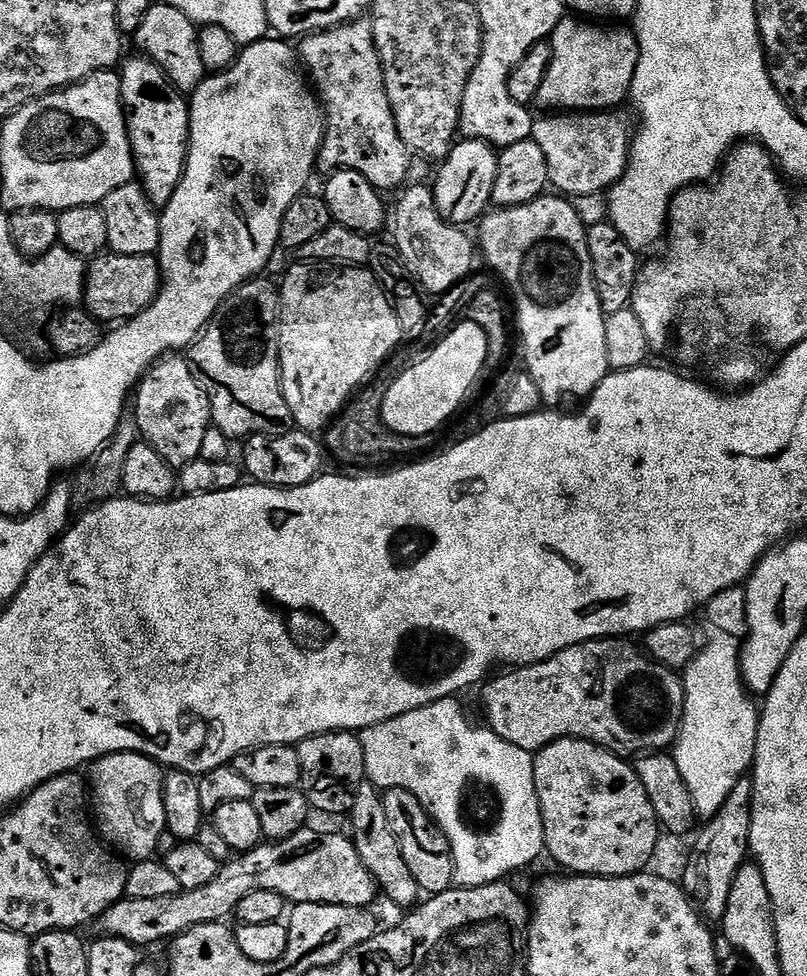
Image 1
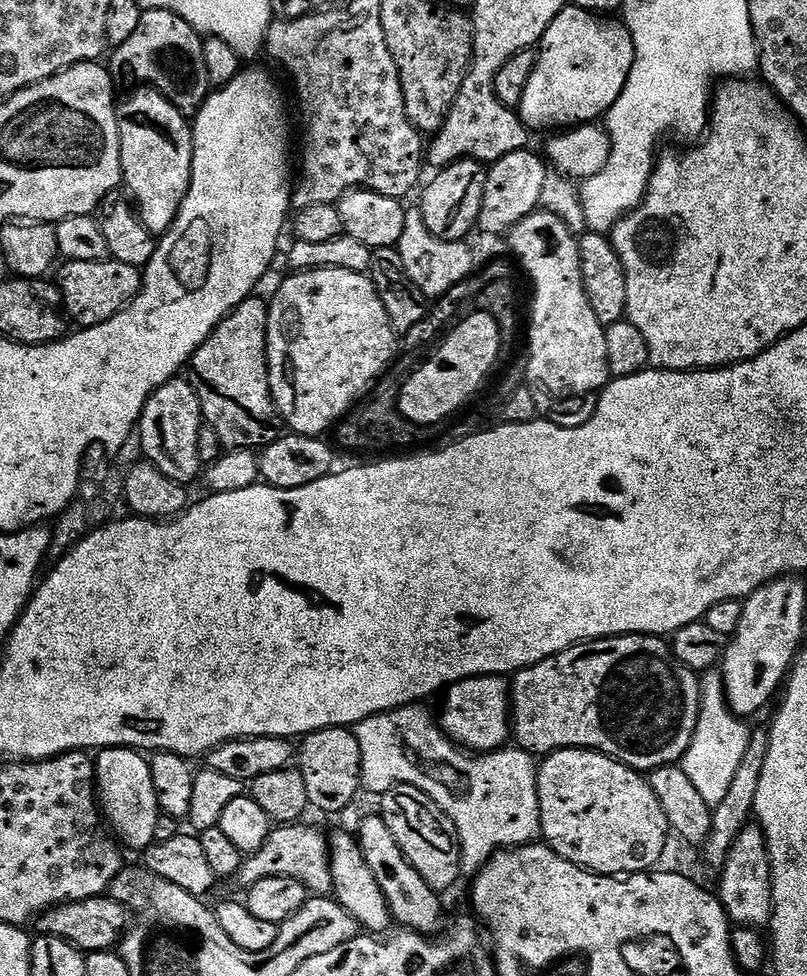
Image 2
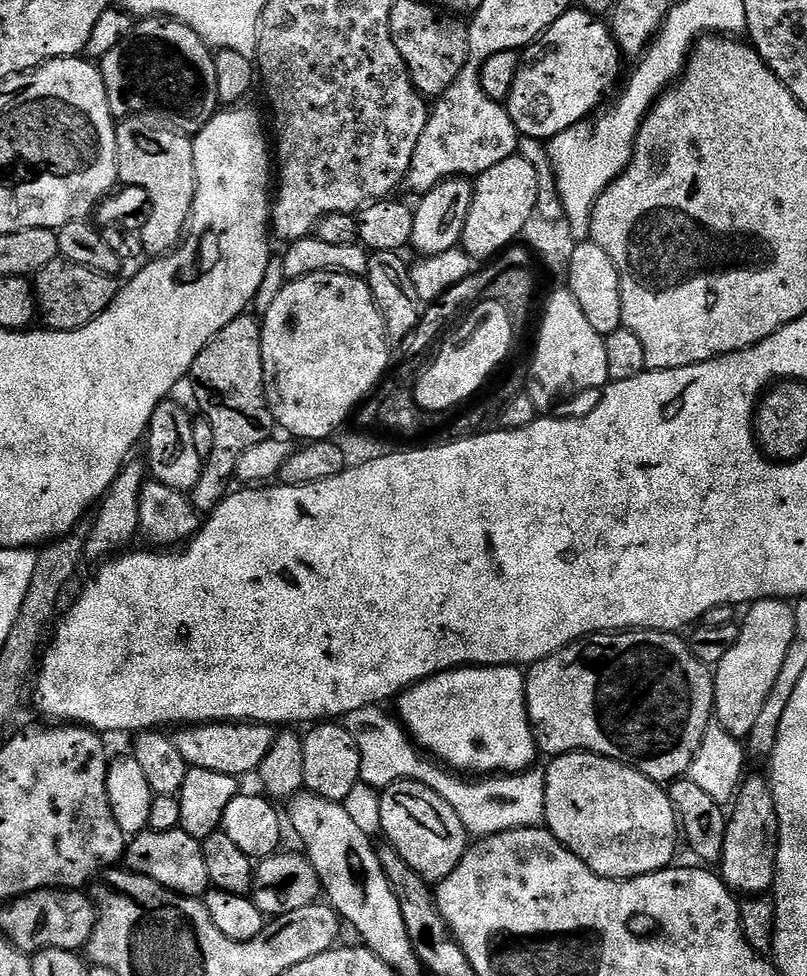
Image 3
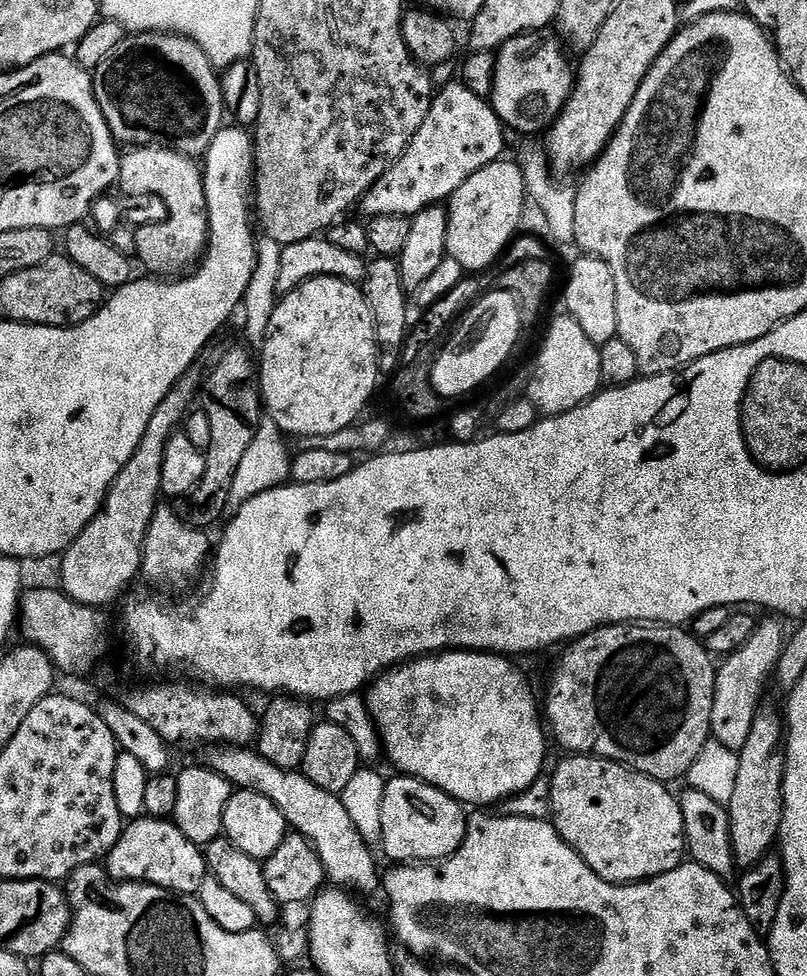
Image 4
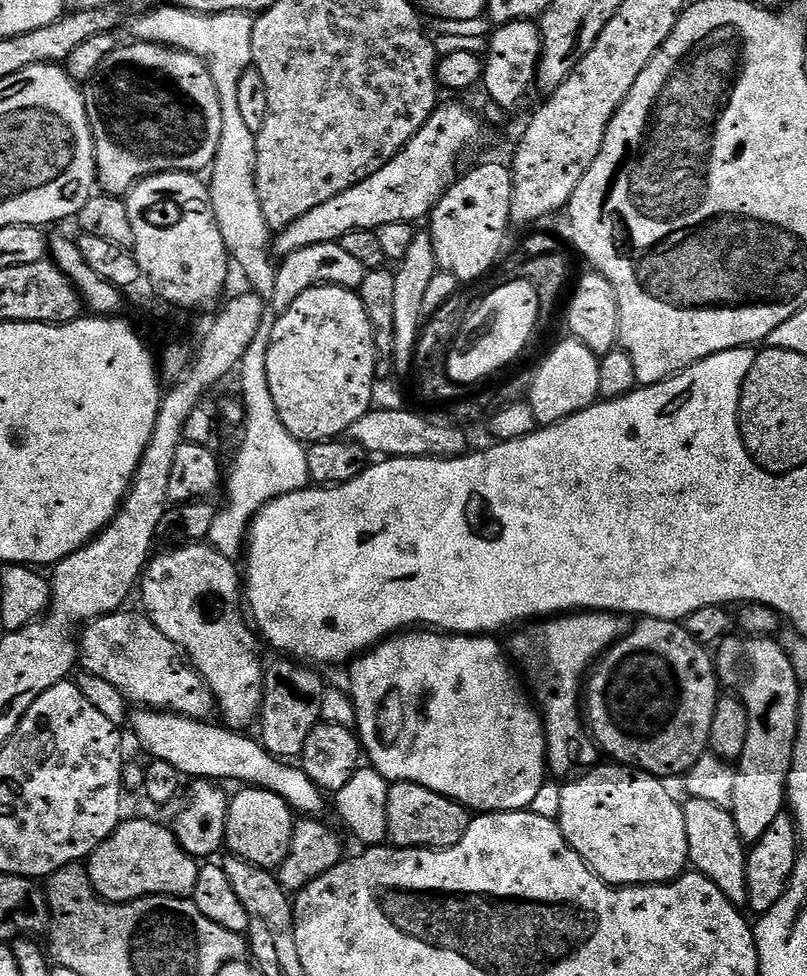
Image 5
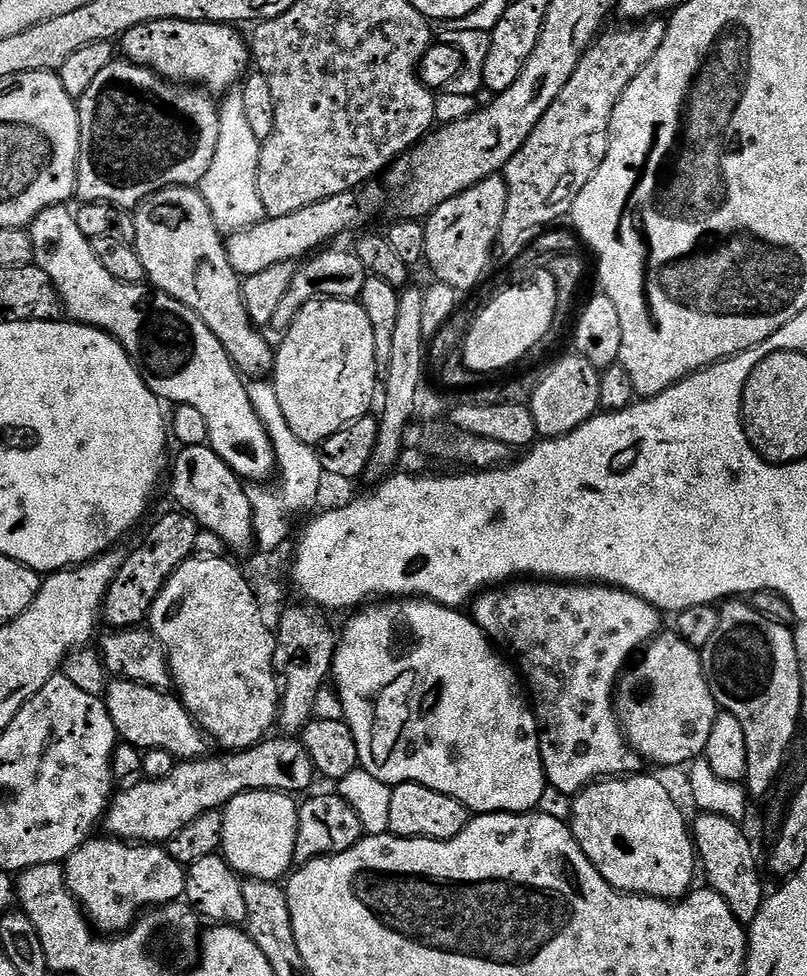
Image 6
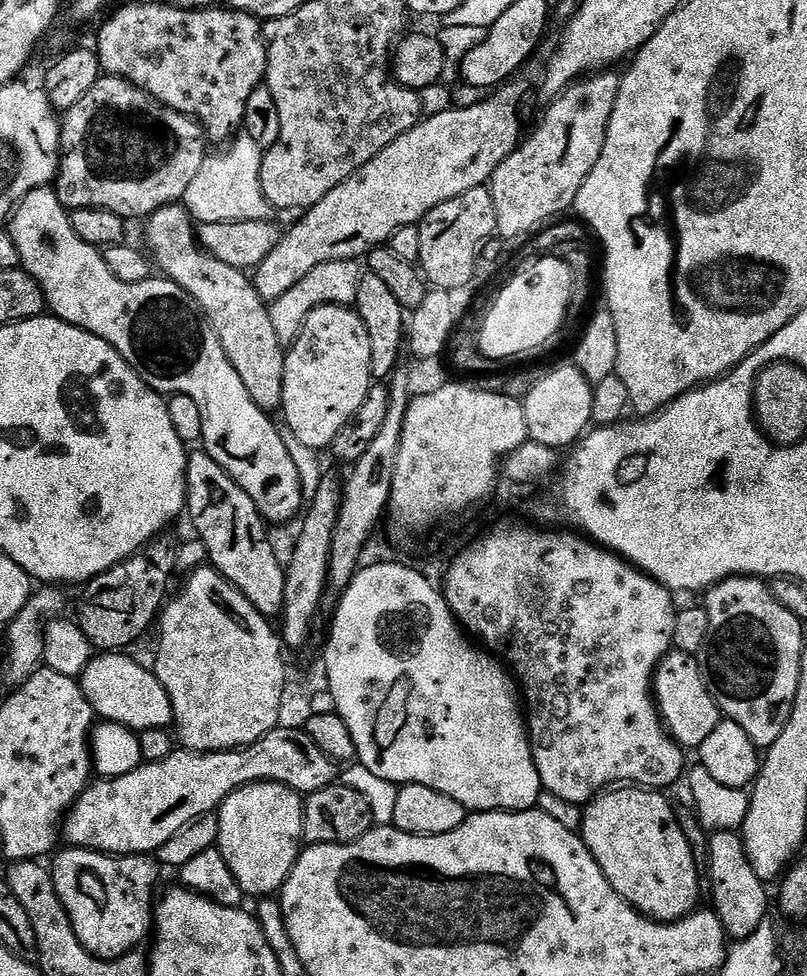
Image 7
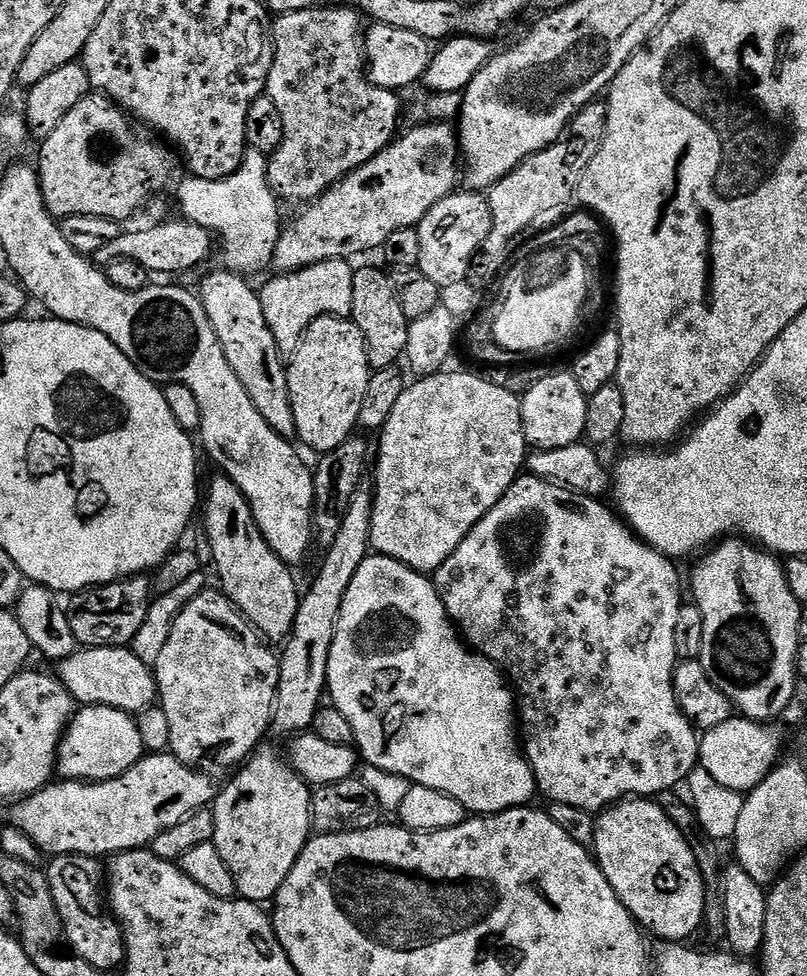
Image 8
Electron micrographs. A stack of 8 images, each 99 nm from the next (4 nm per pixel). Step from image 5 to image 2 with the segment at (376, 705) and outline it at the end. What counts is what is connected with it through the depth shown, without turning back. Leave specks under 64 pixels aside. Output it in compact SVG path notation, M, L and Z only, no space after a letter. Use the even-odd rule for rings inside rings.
M471 676L443 693L444 713L438 723L454 744L473 753L495 752L510 740L510 684L504 676Z

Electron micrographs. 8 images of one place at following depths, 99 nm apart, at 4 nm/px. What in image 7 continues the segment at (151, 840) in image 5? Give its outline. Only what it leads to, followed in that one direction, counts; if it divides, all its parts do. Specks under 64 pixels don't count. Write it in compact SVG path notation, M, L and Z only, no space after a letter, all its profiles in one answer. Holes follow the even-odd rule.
M65 847L65 852L57 851L51 857L50 871L54 890L78 934L78 942L99 960L117 960L128 952L135 952L144 939L149 939L154 928L154 899L152 891L160 880L162 868L151 855L110 856L106 852L96 852L92 848Z

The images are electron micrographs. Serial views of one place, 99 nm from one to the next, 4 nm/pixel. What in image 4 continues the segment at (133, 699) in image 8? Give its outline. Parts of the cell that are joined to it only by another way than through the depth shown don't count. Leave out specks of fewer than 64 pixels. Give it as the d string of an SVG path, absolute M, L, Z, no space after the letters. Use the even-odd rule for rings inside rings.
M212 746L207 749L207 752L207 767L222 774L222 778L226 778L232 783L233 789L262 794L266 798L270 798L270 802L274 802L274 806L278 806L278 810L282 810L289 829L295 835L305 836L314 846L314 850L324 867L324 875L333 885L344 890L351 890L356 894L361 894L360 892L379 893L381 891L382 876L379 871L376 873L376 860L372 857L371 852L373 849L368 842L363 840L362 834L356 832L354 821L350 819L350 815L337 793L322 790L322 786L314 786L314 782L310 782L310 778L306 778L303 771L279 768L274 766L274 762L266 762L266 758L262 758L259 751L253 750L251 747Z

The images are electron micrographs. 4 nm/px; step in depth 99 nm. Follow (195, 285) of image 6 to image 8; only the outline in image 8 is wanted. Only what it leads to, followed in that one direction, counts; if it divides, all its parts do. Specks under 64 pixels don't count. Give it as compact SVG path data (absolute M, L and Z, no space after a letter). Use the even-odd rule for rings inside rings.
M231 270L223 271L212 272L201 282L198 287L200 301L214 326L214 334L218 334L226 362L230 362L230 370L234 370L234 374L238 374L238 382L246 386L246 394L250 394L250 402L254 402L258 414L262 414L262 418L266 418L270 427L285 440L295 441L296 422L290 406L288 370L285 361L280 361L282 353L266 322L260 293L244 281L247 279L243 275Z

